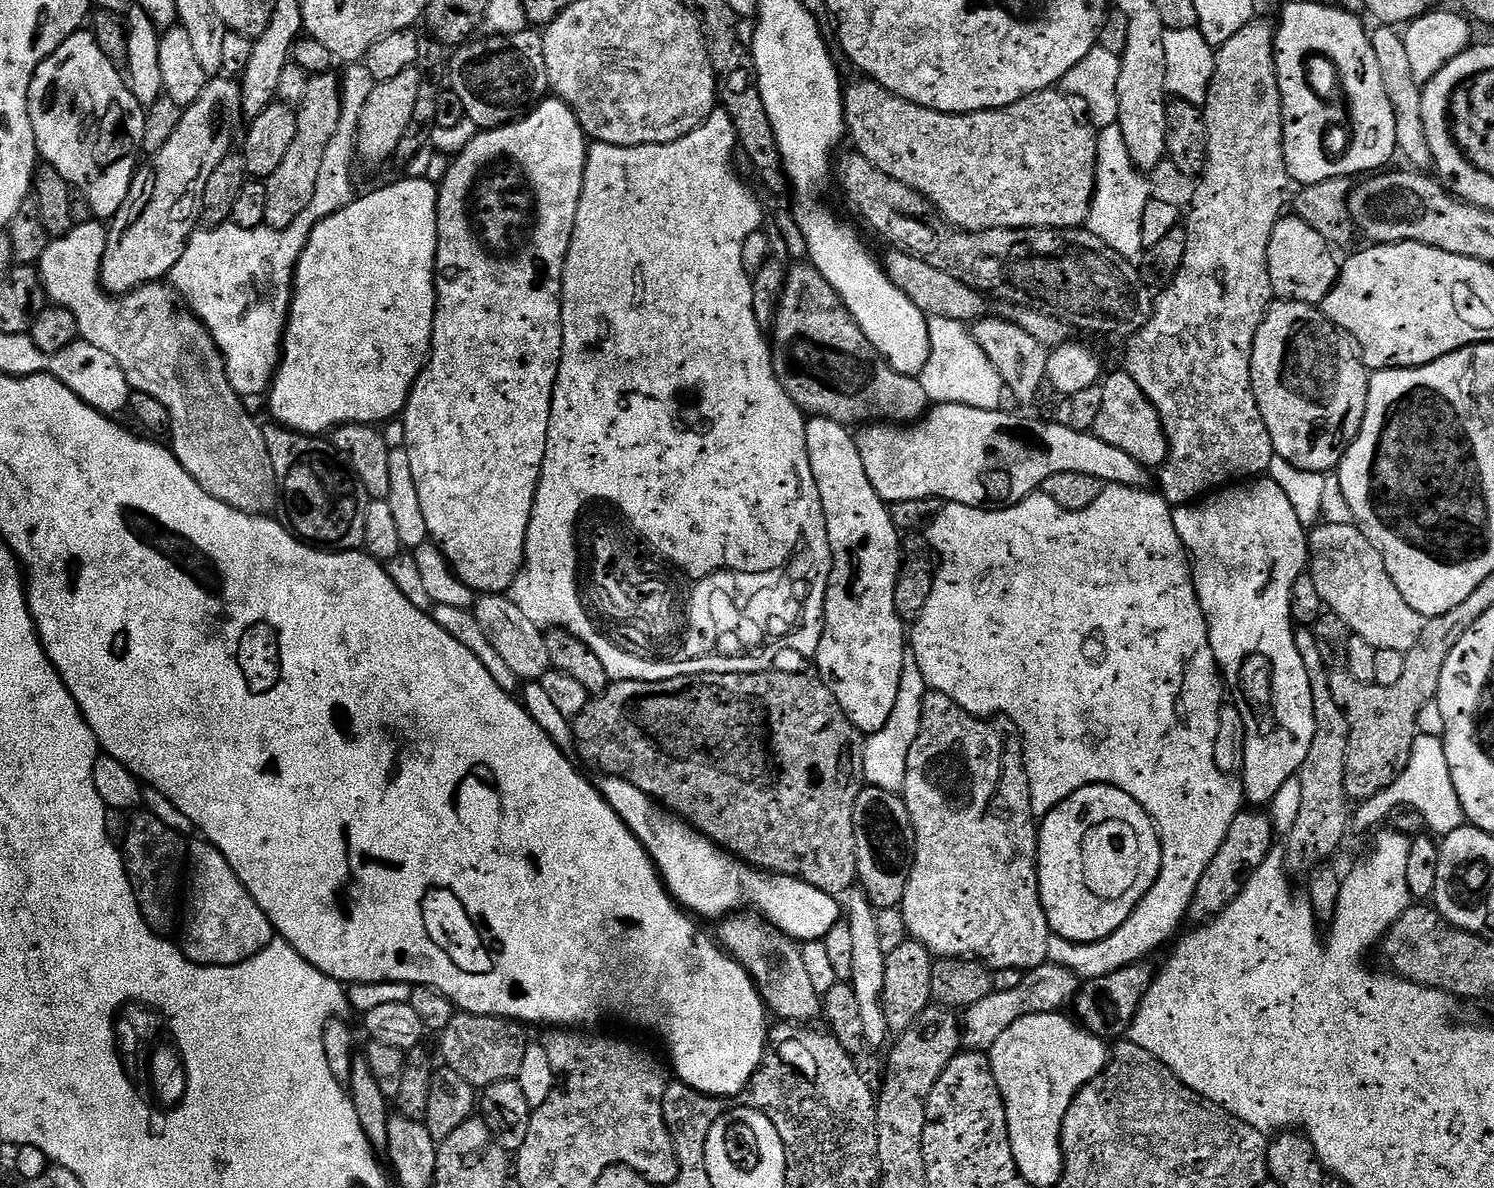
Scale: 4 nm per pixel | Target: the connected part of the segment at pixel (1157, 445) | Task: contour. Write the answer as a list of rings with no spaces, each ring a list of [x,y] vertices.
[[[1127,370],[1112,372],[1102,380],[1102,411],[1098,413],[1098,422],[1094,422],[1092,432],[1102,438],[1117,450],[1130,454],[1134,462],[1149,470],[1159,469],[1160,465],[1168,461],[1168,439],[1160,421],[1160,415],[1155,406],[1142,394],[1138,382],[1130,378]]]

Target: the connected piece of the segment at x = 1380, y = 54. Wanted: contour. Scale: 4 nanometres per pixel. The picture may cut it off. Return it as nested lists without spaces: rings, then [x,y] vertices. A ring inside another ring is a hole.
[[[1376,26],[1376,29],[1373,27],[1370,35],[1374,46],[1374,58],[1378,58],[1378,71],[1382,73],[1382,86],[1386,86],[1386,98],[1390,98],[1390,106],[1394,108],[1396,147],[1399,155],[1401,157],[1404,155],[1412,163],[1409,165],[1413,169],[1427,169],[1432,163],[1432,155],[1420,121],[1422,88],[1414,82],[1414,74],[1410,74],[1410,62],[1407,60],[1403,35],[1392,26]]]

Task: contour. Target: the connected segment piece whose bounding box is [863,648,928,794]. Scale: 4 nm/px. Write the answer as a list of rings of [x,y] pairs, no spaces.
[[[910,648],[905,649],[901,681],[898,684],[897,701],[894,702],[893,713],[886,720],[885,726],[878,732],[871,733],[864,746],[863,770],[864,779],[878,789],[901,793],[906,778],[906,760],[909,758],[910,746],[918,734],[918,726],[922,716],[922,702],[925,700],[928,687],[918,667],[917,658]]]

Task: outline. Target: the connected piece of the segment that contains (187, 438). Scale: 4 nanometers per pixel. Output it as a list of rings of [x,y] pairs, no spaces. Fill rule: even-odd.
[[[93,218],[85,225],[72,227],[64,236],[57,236],[48,245],[38,262],[38,271],[49,301],[55,307],[65,308],[74,314],[78,322],[80,339],[90,346],[98,346],[110,354],[122,366],[126,382],[132,392],[150,394],[170,410],[172,431],[170,447],[182,462],[186,474],[206,490],[218,502],[234,506],[251,516],[268,516],[281,499],[280,487],[274,474],[274,462],[270,462],[270,450],[266,450],[264,429],[248,413],[245,401],[230,386],[228,371],[216,339],[209,334],[207,326],[192,315],[191,311],[180,313],[176,309],[177,297],[167,283],[145,284],[126,296],[114,296],[104,291],[100,284],[100,267],[108,245],[108,228],[99,219]]]

